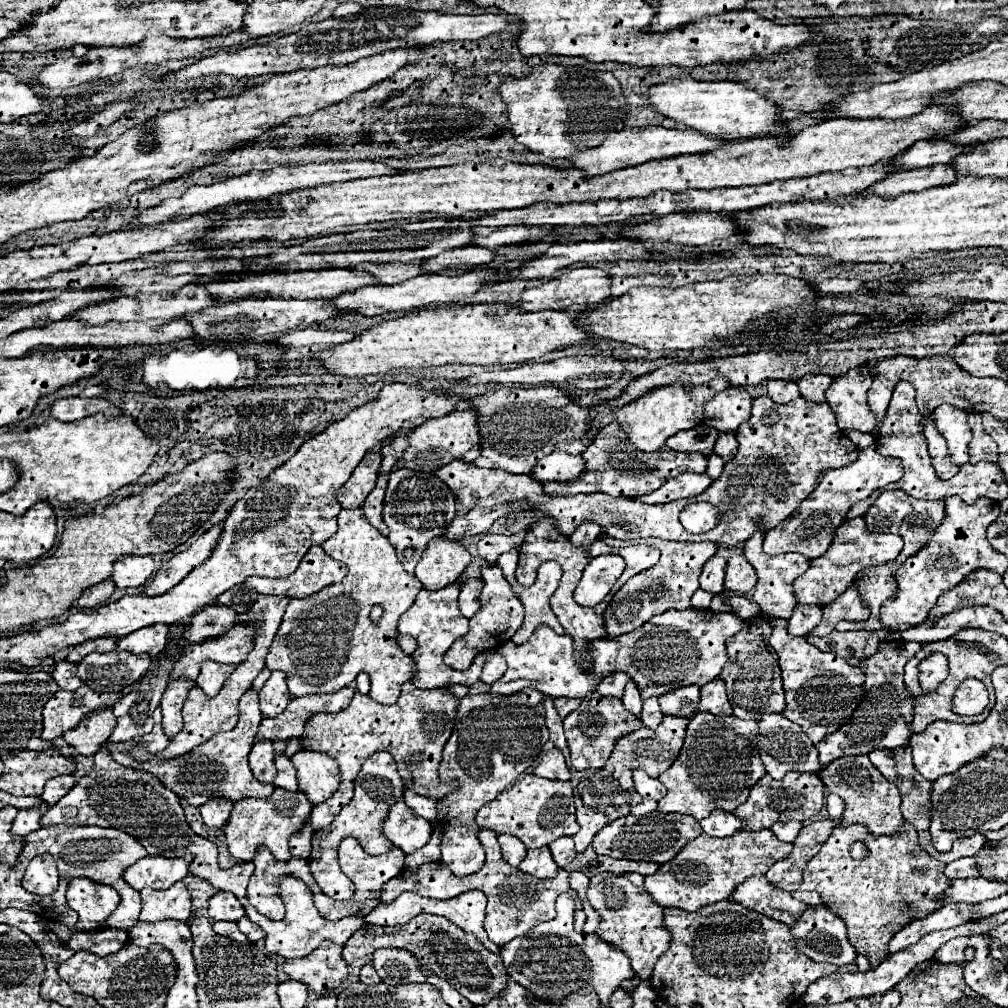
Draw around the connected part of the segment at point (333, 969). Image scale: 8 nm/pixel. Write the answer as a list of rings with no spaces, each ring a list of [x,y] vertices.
[[[324,940],[312,954],[304,958],[286,960],[284,972],[292,980],[302,980],[310,992],[328,994],[348,976],[348,964],[342,958],[342,946]]]

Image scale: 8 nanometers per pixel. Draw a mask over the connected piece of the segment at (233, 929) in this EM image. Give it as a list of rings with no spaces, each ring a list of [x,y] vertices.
[[[214,922],[214,932],[218,932],[220,936],[226,936],[226,938],[232,938],[232,940],[238,940],[238,942],[246,942],[246,936],[238,930],[236,922]]]

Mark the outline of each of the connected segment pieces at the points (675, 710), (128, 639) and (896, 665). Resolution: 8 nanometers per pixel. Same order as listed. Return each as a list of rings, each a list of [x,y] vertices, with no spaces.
[[[690,684],[690,686],[676,688],[668,694],[662,694],[658,700],[660,700],[660,708],[664,714],[692,718],[698,706],[698,696],[700,696],[700,686]]]
[[[152,624],[146,628],[140,628],[116,642],[116,650],[128,650],[132,654],[148,652],[150,656],[158,656],[162,648],[166,646],[168,626],[166,624]]]
[[[892,640],[884,642],[884,650],[878,650],[874,656],[866,658],[860,668],[866,672],[866,684],[864,684],[864,700],[840,730],[826,736],[816,748],[820,752],[820,764],[826,766],[836,758],[842,756],[856,756],[856,754],[870,754],[876,748],[898,748],[904,746],[912,732],[910,732],[910,720],[912,720],[912,698],[906,692],[904,686],[904,666],[906,662],[920,650],[918,642],[908,640]]]

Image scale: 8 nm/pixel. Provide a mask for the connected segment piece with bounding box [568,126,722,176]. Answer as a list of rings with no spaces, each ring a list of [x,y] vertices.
[[[644,126],[644,128],[624,128],[620,132],[612,132],[600,146],[590,148],[586,152],[576,152],[568,158],[570,168],[582,170],[586,176],[598,176],[612,170],[638,166],[650,160],[680,156],[680,154],[694,154],[694,152],[706,152],[710,148],[722,146],[722,140],[708,138],[696,130],[684,130],[684,128],[664,128],[664,126]]]

